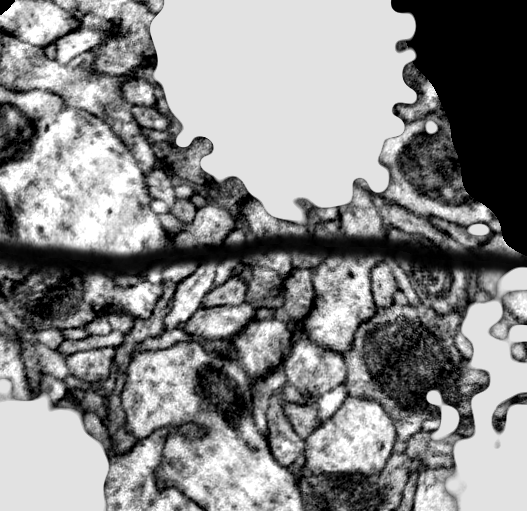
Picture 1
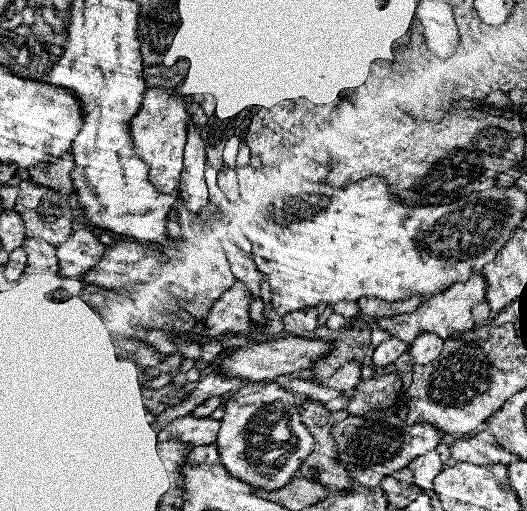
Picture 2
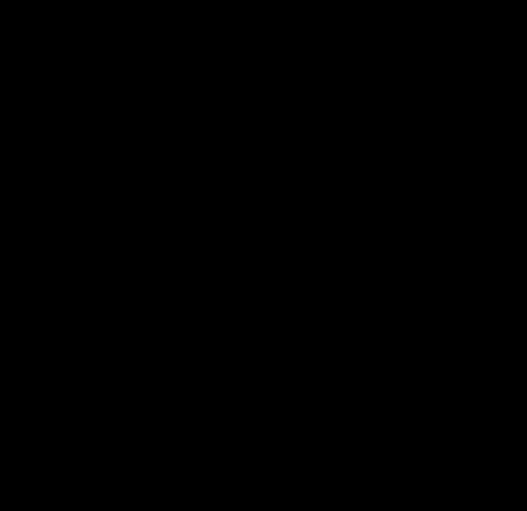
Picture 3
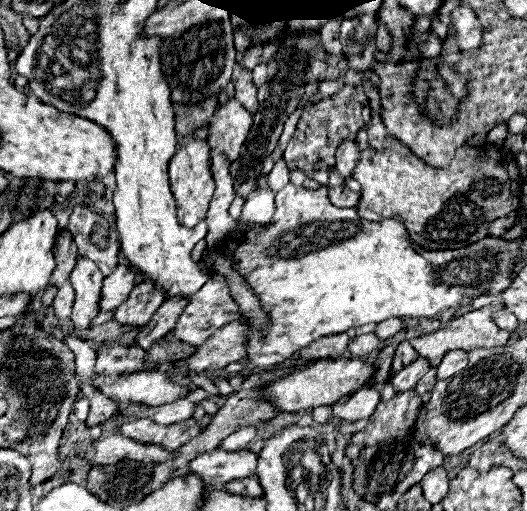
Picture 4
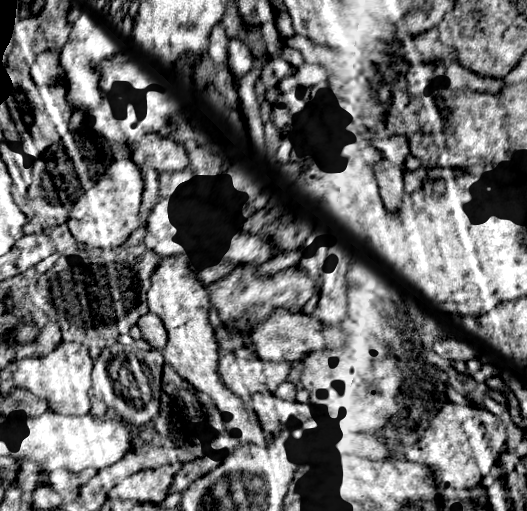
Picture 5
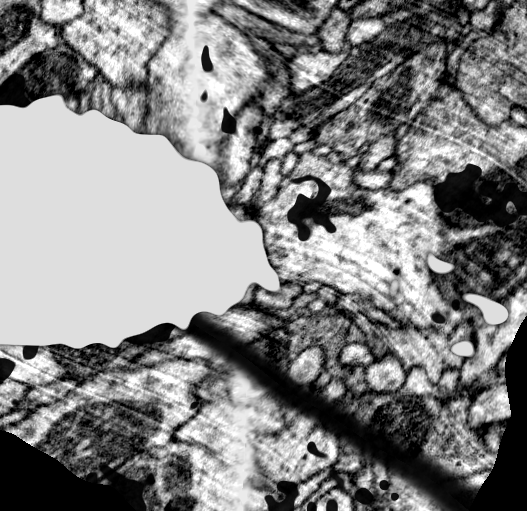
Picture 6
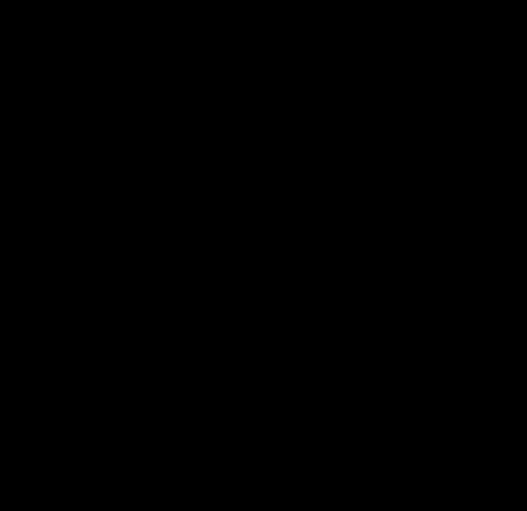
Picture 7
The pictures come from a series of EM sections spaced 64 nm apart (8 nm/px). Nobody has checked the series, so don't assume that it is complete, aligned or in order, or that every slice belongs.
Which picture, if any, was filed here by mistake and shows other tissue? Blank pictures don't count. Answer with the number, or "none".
none

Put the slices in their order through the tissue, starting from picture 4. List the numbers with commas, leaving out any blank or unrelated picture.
4, 2, 6, 1, 5

